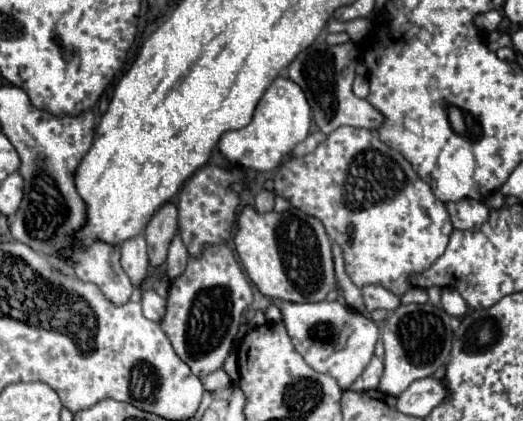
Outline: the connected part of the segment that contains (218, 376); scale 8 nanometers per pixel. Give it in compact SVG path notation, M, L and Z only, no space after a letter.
M215 370L213 374L209 374L205 380L203 380L203 386L205 390L209 392L215 392L215 390L221 390L221 388L227 388L231 384L231 378L225 370Z

